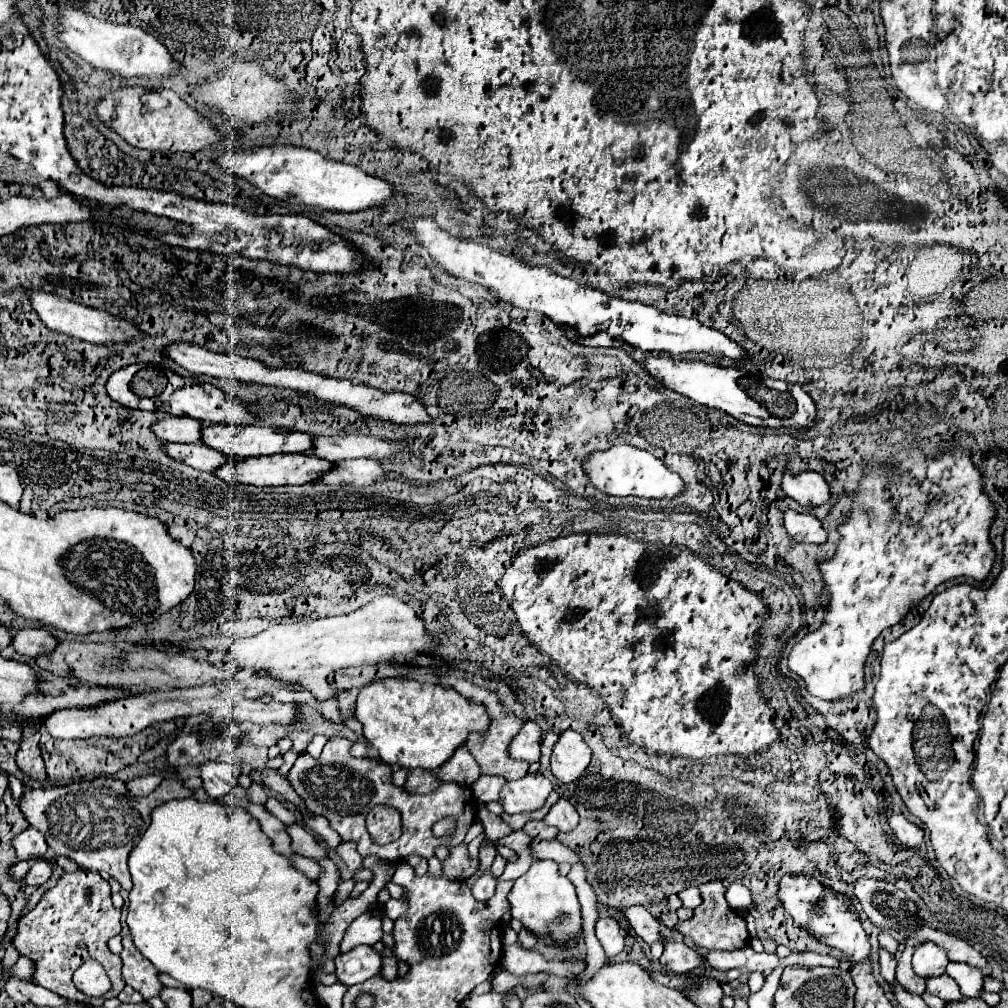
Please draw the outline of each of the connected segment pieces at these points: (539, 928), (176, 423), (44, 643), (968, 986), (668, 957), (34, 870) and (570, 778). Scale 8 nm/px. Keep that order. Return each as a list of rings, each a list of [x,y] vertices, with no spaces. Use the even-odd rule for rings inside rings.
[[[539,860],[523,876],[519,876],[509,892],[509,902],[511,916],[521,920],[523,928],[535,934],[539,940],[549,936],[553,944],[565,948],[571,942],[569,934],[579,934],[579,926],[582,926],[581,904],[577,900],[575,886],[567,876],[559,874],[557,862],[553,860]]]
[[[167,416],[165,420],[157,422],[153,426],[153,432],[167,442],[189,442],[189,444],[201,444],[203,442],[203,428],[205,424],[187,418],[187,416]]]
[[[27,628],[27,630],[19,630],[13,640],[11,646],[17,654],[21,656],[39,656],[39,654],[49,654],[53,650],[53,644],[57,644],[55,636],[45,630],[45,628]]]
[[[949,962],[947,974],[959,984],[963,996],[979,996],[983,988],[983,974],[979,968],[973,968],[961,962]]]
[[[665,940],[665,952],[659,958],[659,966],[671,974],[687,974],[701,966],[701,954],[685,942]]]
[[[39,860],[39,862],[35,862],[35,864],[29,868],[27,876],[21,878],[19,882],[21,882],[21,884],[27,884],[27,886],[39,886],[39,884],[47,882],[49,876],[51,876],[51,866],[49,866],[49,862]]]
[[[565,730],[559,736],[557,744],[553,746],[551,770],[559,782],[571,784],[585,772],[589,760],[591,760],[591,750],[581,738],[581,734],[573,730]]]

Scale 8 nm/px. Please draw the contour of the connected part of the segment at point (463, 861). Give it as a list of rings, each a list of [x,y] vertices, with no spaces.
[[[459,844],[457,848],[453,848],[453,850],[449,852],[447,860],[443,862],[443,874],[445,874],[445,878],[449,878],[449,880],[455,880],[457,876],[465,880],[465,874],[471,876],[471,874],[477,870],[477,866],[479,866],[477,860],[475,860],[475,862],[469,860],[469,856],[467,856],[467,846],[465,846],[465,844]]]

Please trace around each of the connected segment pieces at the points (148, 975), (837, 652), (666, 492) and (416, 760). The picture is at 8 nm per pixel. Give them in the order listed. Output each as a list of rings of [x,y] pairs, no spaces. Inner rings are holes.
[[[123,936],[123,980],[143,994],[145,1000],[157,996],[161,992],[161,982],[157,980],[157,970],[153,964],[135,948],[131,936]]]
[[[939,448],[933,456],[919,450],[911,450],[909,454],[897,452],[893,462],[893,470],[883,470],[877,462],[867,466],[851,516],[839,526],[841,542],[837,552],[833,560],[821,562],[823,580],[831,594],[825,622],[817,632],[807,634],[789,654],[789,668],[807,682],[809,694],[823,700],[839,700],[863,688],[863,664],[883,628],[901,622],[923,596],[945,580],[959,576],[985,580],[995,558],[989,544],[993,506],[981,488],[981,472],[971,464],[969,450]],[[925,478],[935,484],[937,494],[923,494],[919,490],[919,482]]]
[[[623,444],[623,446],[613,446],[605,452],[595,452],[585,464],[585,472],[589,474],[591,482],[611,494],[611,496],[641,496],[641,498],[675,498],[683,492],[685,480],[673,472],[661,458],[655,458],[651,452],[645,452],[641,448]]]
[[[383,678],[363,686],[357,696],[355,718],[363,724],[363,736],[379,758],[405,770],[439,768],[467,740],[471,730],[483,732],[489,724],[485,708],[471,704],[459,692],[405,678]]]

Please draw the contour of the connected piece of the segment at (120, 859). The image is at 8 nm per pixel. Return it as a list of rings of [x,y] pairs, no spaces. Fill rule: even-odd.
[[[95,778],[95,780],[83,780],[69,786],[55,786],[55,788],[25,788],[21,810],[31,826],[35,826],[41,834],[45,834],[49,846],[53,848],[55,856],[67,856],[73,858],[81,868],[101,872],[105,870],[121,884],[121,896],[127,902],[129,892],[133,888],[127,858],[129,852],[135,848],[135,844],[141,840],[145,830],[151,824],[151,812],[169,802],[169,800],[181,800],[187,798],[191,790],[187,790],[183,784],[163,780],[159,788],[145,798],[133,800],[133,794],[125,786],[123,780],[115,778]],[[53,806],[53,840],[51,838],[51,820],[49,820],[49,808]]]

